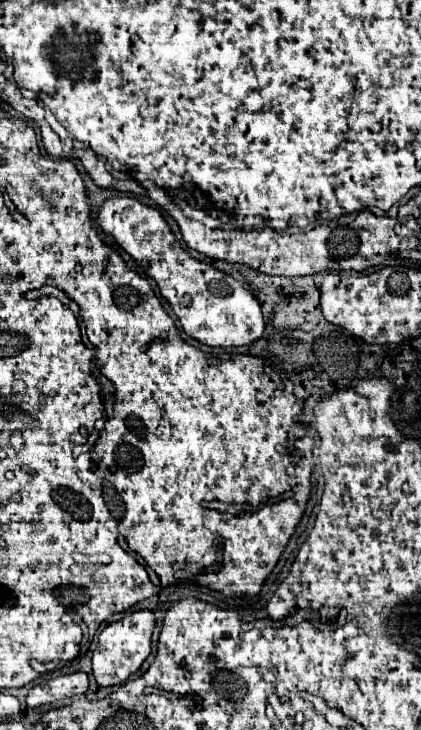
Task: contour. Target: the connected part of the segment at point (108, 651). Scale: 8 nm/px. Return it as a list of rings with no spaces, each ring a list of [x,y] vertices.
[[[137,610],[121,620],[107,624],[103,632],[99,634],[97,648],[93,652],[93,676],[99,686],[119,686],[123,684],[133,672],[139,670],[139,666],[145,662],[145,658],[151,652],[151,634],[155,626],[155,616],[151,610]]]

